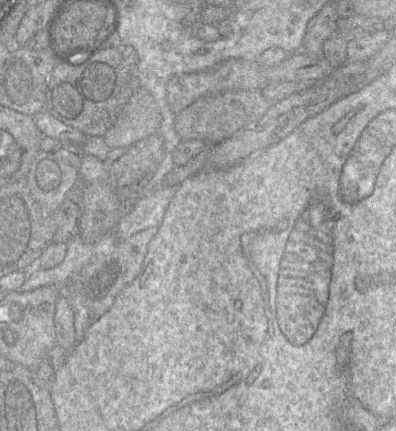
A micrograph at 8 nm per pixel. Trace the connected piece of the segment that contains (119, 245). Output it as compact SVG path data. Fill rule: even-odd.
M150 227L126 240L120 240L114 232L108 232L94 243L84 242L76 232L68 241L66 256L59 265L50 269L26 268L29 276L16 291L27 292L47 285L60 287L74 312L75 341L78 344L84 339L87 329L111 309L120 292L138 276L148 244L157 231L158 227ZM110 265L118 268L114 282L103 296L93 296L92 284L95 278Z

